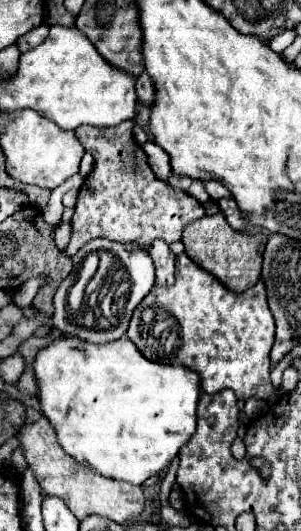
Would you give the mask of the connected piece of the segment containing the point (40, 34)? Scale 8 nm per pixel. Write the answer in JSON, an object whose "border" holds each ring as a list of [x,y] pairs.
{"border":[[[42,24],[42,26],[38,26],[36,30],[30,30],[28,34],[24,34],[16,44],[20,46],[20,52],[28,52],[28,50],[32,50],[32,48],[36,48],[36,46],[40,46],[42,42],[44,42],[44,38],[48,36],[48,24]]]}

